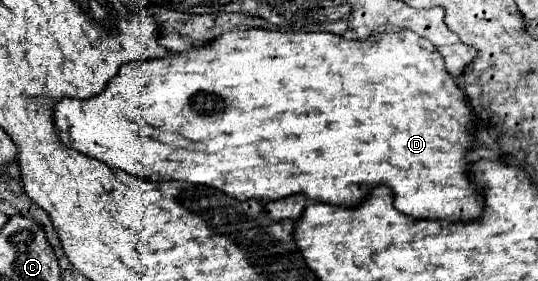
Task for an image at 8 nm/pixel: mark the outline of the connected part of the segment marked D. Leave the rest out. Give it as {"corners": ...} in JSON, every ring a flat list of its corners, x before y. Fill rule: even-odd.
{"corners":[[239,26,233,30,225,30,217,38,209,40,205,46,191,48,181,54,173,54,169,58,155,58,155,60,141,60,129,62,119,68,119,72,109,80,105,90,93,98,79,100,79,98,61,98,59,104,53,108,53,120,57,134,63,144,69,148,97,158,109,168,121,168,137,178,145,178,151,182,165,182,165,180,185,180,193,184,205,184,217,188,237,200,257,198,263,202,279,200,291,194,307,194,307,198,341,204,341,206,355,206,359,204,371,188,385,184,395,194,395,208,413,218,427,218,427,220,475,220,481,216,485,202,481,192,475,184,467,178,467,158,465,154,475,144,475,138,469,134,469,128,475,126,471,106,463,96,463,90,457,86,454,78,445,70,443,56,437,48,425,40,423,36,415,34,413,30,403,30,397,26,383,26,375,32,369,40,347,40,343,36,331,32,279,32,279,30,265,30,255,26]]}

